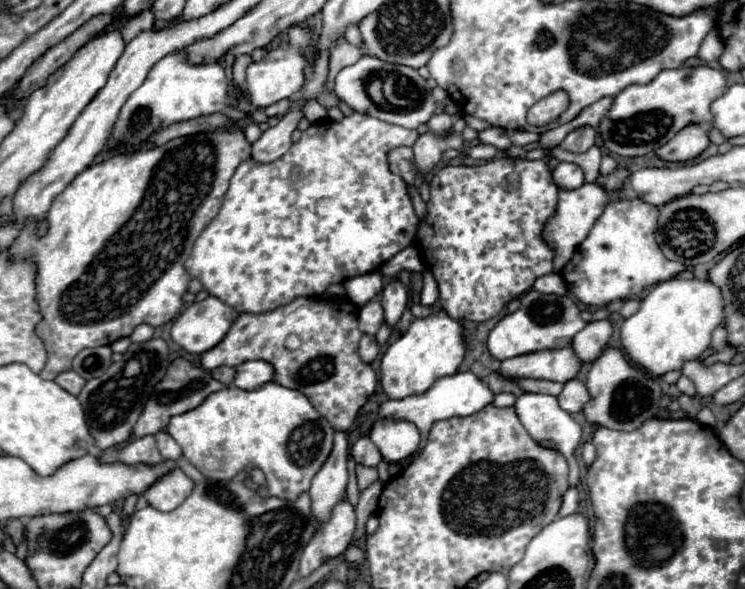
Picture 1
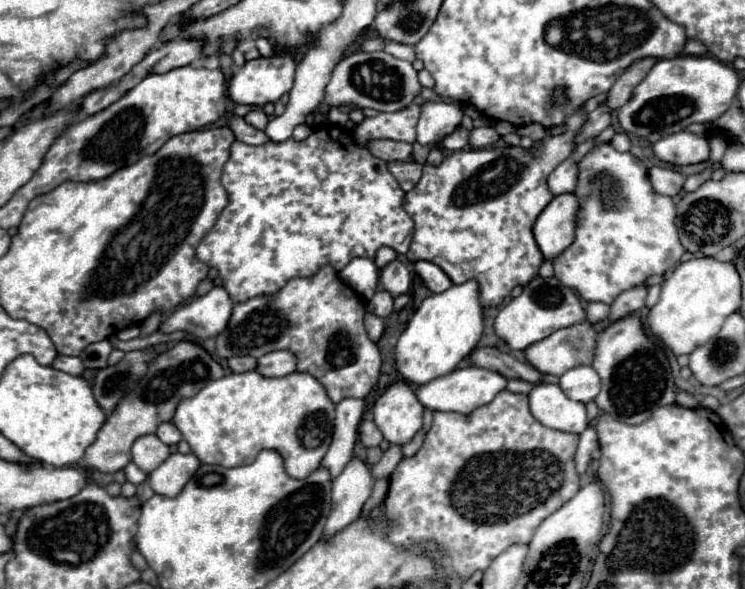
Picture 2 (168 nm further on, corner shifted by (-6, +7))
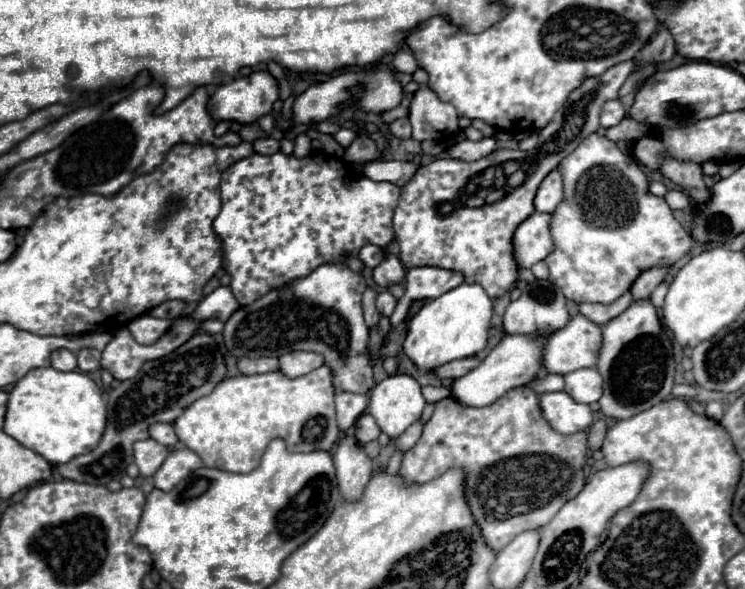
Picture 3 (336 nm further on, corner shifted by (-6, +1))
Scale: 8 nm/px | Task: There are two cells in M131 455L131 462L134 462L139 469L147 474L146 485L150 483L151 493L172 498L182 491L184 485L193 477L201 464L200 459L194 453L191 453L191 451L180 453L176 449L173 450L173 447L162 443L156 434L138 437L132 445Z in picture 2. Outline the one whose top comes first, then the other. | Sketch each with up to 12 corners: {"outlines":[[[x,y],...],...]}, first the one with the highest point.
{"outlines":[[[156,434],[138,437],[132,459],[149,474],[171,455]],[[174,449],[147,474],[153,494],[174,498],[200,468]]]}

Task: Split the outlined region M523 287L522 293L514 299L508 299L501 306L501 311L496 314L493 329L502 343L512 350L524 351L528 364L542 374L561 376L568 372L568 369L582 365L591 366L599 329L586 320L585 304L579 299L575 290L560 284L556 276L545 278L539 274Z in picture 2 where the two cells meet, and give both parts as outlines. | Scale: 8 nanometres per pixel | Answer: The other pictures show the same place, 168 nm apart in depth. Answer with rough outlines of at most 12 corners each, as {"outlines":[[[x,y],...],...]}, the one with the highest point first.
{"outlines":[[[536,274],[496,314],[504,345],[525,351],[586,320],[556,276]],[[584,320],[529,345],[528,364],[561,376],[591,366],[599,329]]]}

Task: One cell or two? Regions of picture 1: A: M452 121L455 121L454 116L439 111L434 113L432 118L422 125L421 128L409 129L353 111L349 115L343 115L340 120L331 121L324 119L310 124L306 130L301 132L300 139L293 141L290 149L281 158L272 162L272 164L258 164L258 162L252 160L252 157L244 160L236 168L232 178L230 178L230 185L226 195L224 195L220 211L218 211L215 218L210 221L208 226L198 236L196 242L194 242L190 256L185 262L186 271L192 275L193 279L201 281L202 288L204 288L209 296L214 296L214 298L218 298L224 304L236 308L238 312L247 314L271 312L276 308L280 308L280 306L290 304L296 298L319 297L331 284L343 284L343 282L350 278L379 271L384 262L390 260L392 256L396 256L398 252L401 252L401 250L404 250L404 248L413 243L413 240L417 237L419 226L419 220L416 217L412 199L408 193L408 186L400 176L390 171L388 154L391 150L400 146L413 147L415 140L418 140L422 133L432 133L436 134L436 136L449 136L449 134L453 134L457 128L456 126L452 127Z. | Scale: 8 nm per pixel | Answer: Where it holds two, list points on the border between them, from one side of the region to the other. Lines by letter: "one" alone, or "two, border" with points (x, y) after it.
A: one

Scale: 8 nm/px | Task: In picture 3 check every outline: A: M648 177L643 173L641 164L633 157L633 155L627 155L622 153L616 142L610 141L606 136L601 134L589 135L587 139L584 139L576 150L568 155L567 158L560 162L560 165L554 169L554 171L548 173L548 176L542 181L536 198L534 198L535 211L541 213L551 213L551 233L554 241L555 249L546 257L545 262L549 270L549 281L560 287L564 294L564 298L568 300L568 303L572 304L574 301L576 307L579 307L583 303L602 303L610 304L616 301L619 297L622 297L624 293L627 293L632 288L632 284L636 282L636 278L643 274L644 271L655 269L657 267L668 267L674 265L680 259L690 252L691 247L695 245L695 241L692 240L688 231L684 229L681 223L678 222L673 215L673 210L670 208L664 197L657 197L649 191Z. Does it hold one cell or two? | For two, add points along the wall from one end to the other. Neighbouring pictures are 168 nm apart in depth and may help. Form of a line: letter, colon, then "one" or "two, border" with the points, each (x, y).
A: two, border (557, 167), (563, 181), (563, 198), (551, 214)

